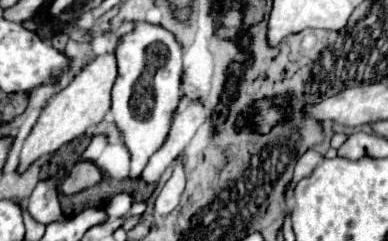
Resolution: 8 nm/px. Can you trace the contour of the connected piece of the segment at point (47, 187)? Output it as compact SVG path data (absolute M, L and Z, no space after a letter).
M58 171L58 175L54 175L52 179L38 183L28 199L28 211L38 223L48 225L52 221L66 221L66 217L60 211L56 193L60 177L64 177L64 171Z

